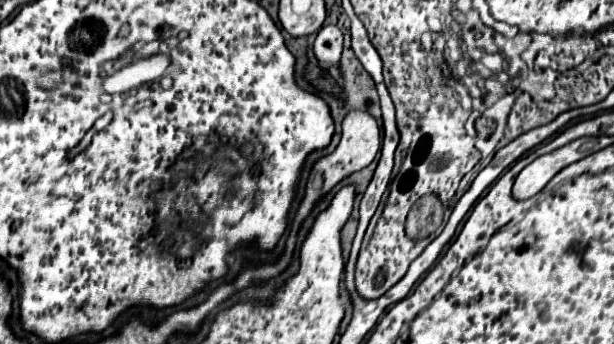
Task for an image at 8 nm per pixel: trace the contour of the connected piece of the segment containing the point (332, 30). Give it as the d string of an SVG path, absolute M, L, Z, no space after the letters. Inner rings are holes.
M322 26L314 40L314 54L322 68L334 72L342 54L342 32L338 26Z

